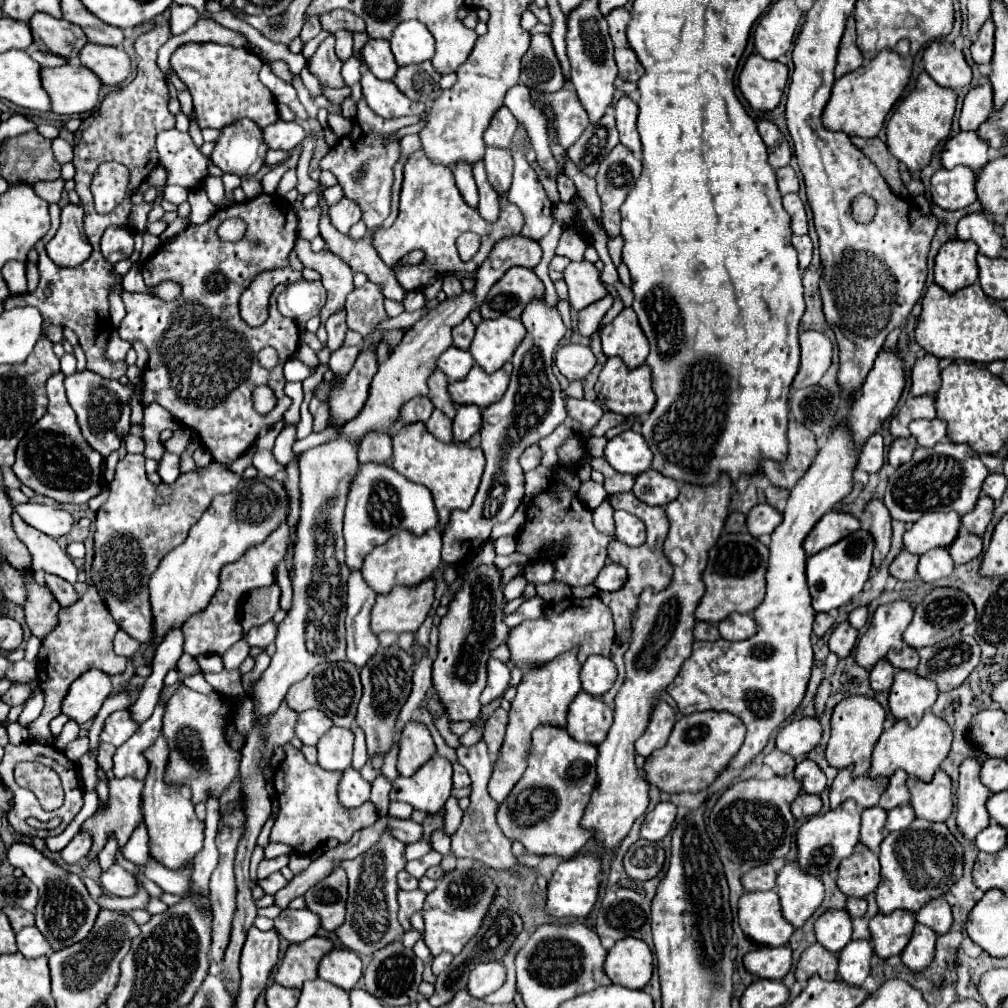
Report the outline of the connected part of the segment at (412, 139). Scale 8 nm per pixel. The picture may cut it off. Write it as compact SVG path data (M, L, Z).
M412 134L412 136L404 136L402 138L402 156L410 156L412 152L420 150L420 136L418 134Z

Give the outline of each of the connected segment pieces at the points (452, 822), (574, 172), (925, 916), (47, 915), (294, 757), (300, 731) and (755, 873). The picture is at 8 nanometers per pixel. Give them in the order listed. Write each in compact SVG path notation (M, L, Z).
M450 796L448 802L446 802L446 808L444 808L446 816L444 816L444 822L446 822L446 832L448 834L454 834L454 830L460 826L462 822L462 810L458 806L458 798L456 796Z
M572 162L566 164L566 174L574 180L576 190L586 198L590 212L594 212L594 216L600 220L600 198L598 198L598 194L596 194L596 182L594 182L592 178L584 176Z
M944 898L928 900L924 908L918 910L916 920L928 928L932 928L936 934L946 934L952 926L952 910L950 904Z
M14 842L6 850L6 858L14 868L20 868L38 886L40 900L36 906L36 928L46 936L52 950L60 950L60 948L66 948L70 944L84 940L88 936L90 928L94 926L100 906L88 894L82 878L78 874L72 874L72 872L64 870L62 866L54 864L34 846L24 844L24 842Z
M290 742L284 748L286 748L286 760L276 768L274 774L274 788L280 812L272 826L270 842L288 844L298 854L310 854L328 838L336 838L338 842L344 844L344 840L350 840L354 832L376 822L372 802L366 802L364 806L352 810L340 806L336 786L340 782L342 772L328 772L318 764L308 764L304 754Z
M306 710L298 714L296 724L296 736L302 740L302 744L318 744L318 740L332 728L332 720L324 716L320 710Z
M770 864L756 866L748 874L742 876L742 886L752 892L752 890L772 890L776 884L776 872Z

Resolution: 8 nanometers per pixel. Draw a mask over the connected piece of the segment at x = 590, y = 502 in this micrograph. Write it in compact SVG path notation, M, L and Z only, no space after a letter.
M594 480L584 482L584 484L580 486L580 490L578 490L578 498L580 498L590 510L598 508L606 496L608 496L606 490L604 490L600 484L596 484Z

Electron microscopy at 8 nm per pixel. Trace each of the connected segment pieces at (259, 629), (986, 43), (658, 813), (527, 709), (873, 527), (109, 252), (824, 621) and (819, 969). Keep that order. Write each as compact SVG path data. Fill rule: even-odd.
M266 622L262 626L256 626L256 628L248 630L248 634L244 636L248 646L258 646L258 648L266 648L270 642L274 642L274 638L276 638L274 622Z
M988 18L978 34L978 40L972 44L972 58L976 64L990 64L994 48L994 22Z
M660 802L652 812L646 814L640 834L652 842L662 840L672 830L674 818L676 818L676 806L672 802Z
M576 648L556 656L552 662L526 672L522 684L518 686L518 694L512 700L510 722L506 728L504 744L500 750L500 758L494 762L494 772L488 784L490 796L500 804L514 784L520 780L526 768L526 758L530 750L530 734L534 728L548 724L556 728L566 728L566 712L574 696L580 692L580 662L576 660Z
M872 498L864 512L868 512L872 516L872 522L870 522L870 528L868 532L872 532L872 538L874 538L874 544L876 544L876 550L874 550L874 564L878 566L880 560L888 554L890 550L890 514L888 514L888 508L884 506L884 502L880 498Z
M108 228L102 236L102 254L110 264L130 258L134 250L134 230L132 228Z
M824 612L816 614L816 620L814 620L814 634L816 636L824 636L832 626L834 626L834 618L830 614L824 614Z
M818 942L812 944L800 956L796 964L796 980L804 984L812 974L818 974L822 980L836 980L838 978L838 958L836 954L828 952Z

